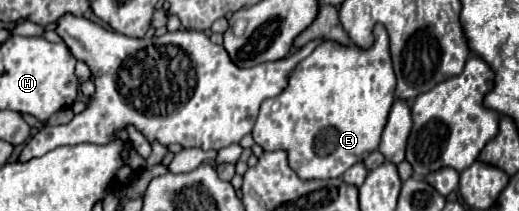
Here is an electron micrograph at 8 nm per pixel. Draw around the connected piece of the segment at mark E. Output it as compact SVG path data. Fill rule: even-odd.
M380 23L374 31L376 41L368 49L336 41L318 45L312 55L294 67L288 87L278 97L266 99L260 107L252 131L254 141L264 151L288 151L288 163L300 179L340 177L358 161L364 161L372 171L386 161L374 149L378 149L388 121L396 77L390 61L388 33Z

